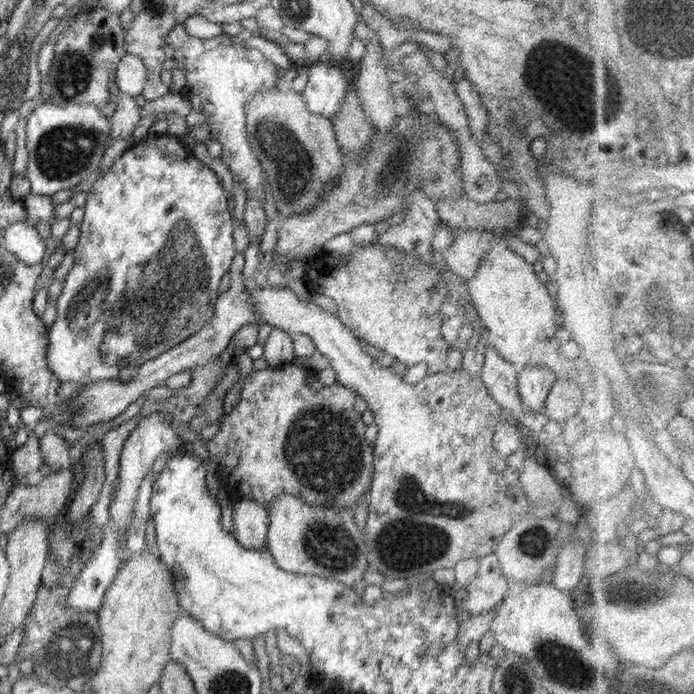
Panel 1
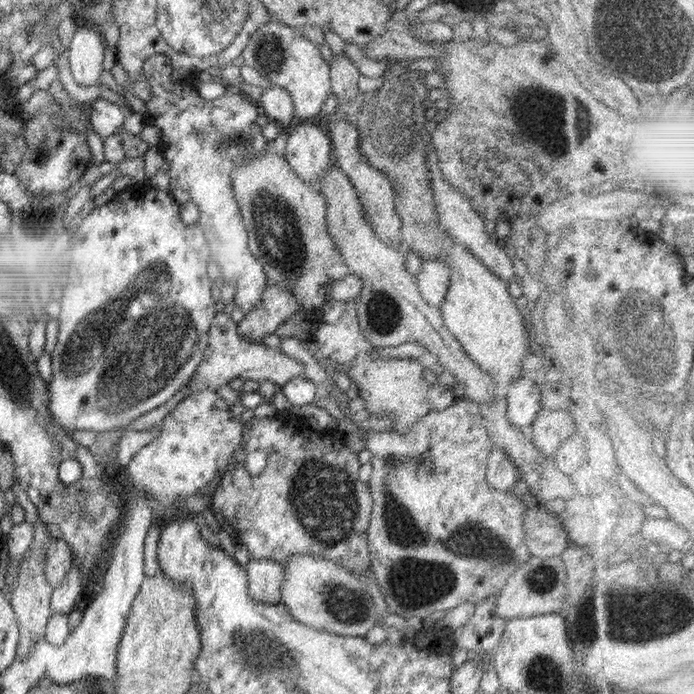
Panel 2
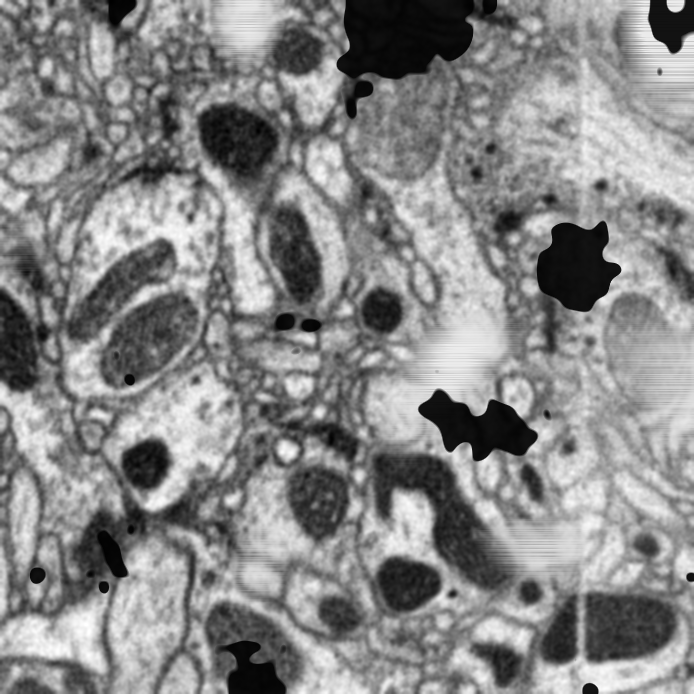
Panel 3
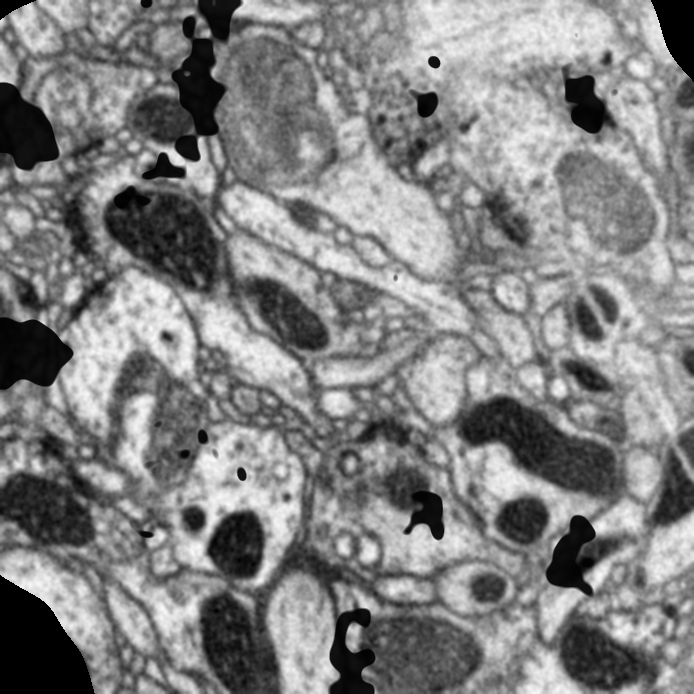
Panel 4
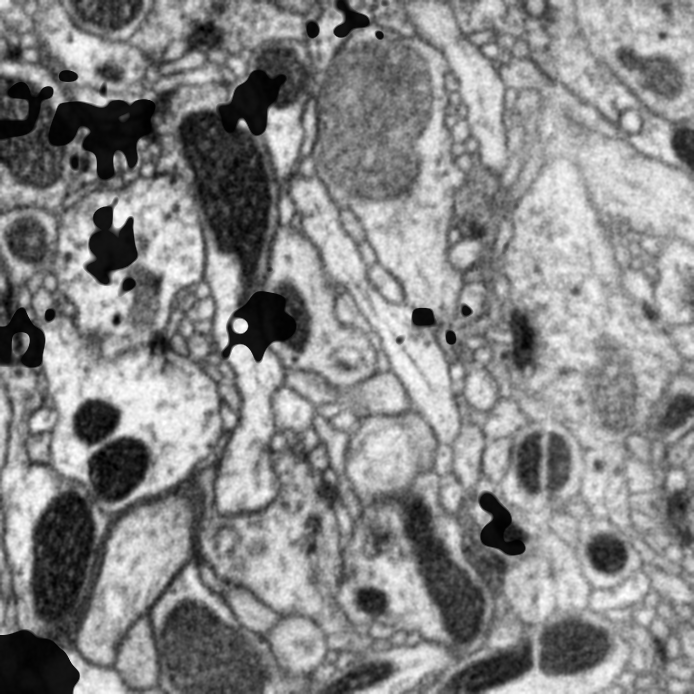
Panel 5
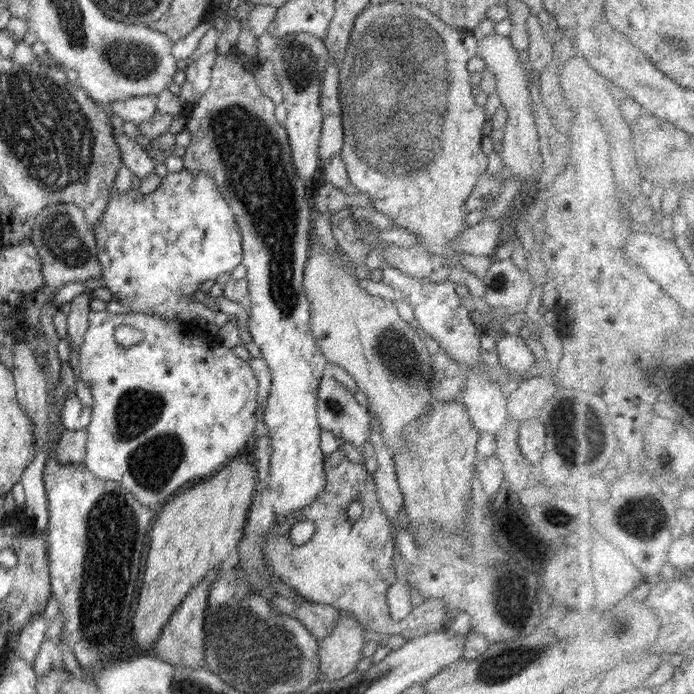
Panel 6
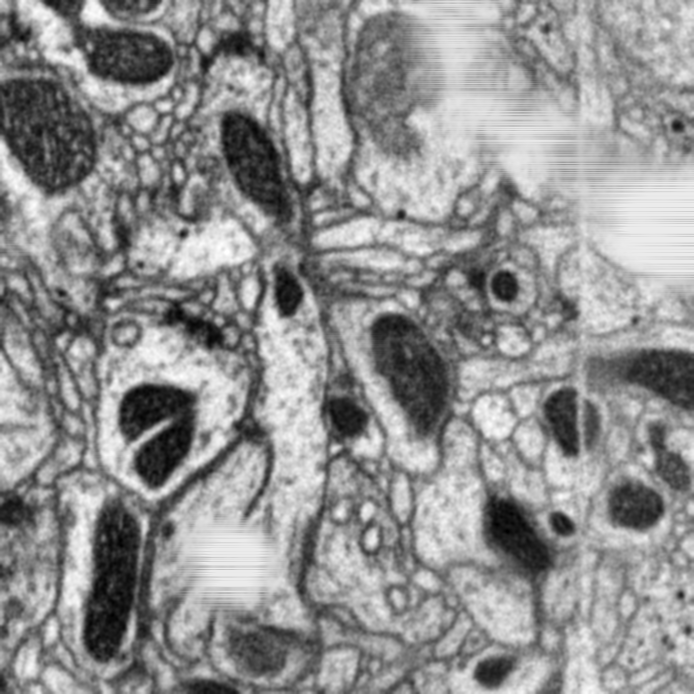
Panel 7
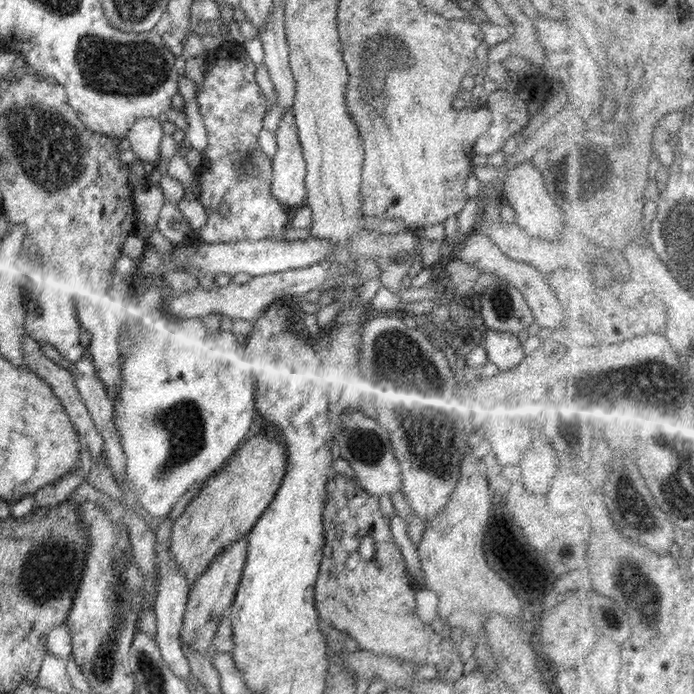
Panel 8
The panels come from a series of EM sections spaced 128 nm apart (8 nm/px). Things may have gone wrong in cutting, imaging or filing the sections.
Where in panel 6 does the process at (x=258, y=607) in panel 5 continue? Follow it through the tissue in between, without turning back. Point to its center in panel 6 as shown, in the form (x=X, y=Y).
(x=320, y=619)

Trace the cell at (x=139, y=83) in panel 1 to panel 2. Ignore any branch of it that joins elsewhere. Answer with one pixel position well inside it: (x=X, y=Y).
(x=106, y=118)

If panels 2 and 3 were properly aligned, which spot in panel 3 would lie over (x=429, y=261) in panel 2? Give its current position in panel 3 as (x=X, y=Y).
(x=431, y=263)

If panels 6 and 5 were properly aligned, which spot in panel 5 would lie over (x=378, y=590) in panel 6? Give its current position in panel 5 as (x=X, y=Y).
(x=336, y=605)

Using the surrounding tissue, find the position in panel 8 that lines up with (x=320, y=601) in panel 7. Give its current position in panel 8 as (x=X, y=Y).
(x=321, y=618)

